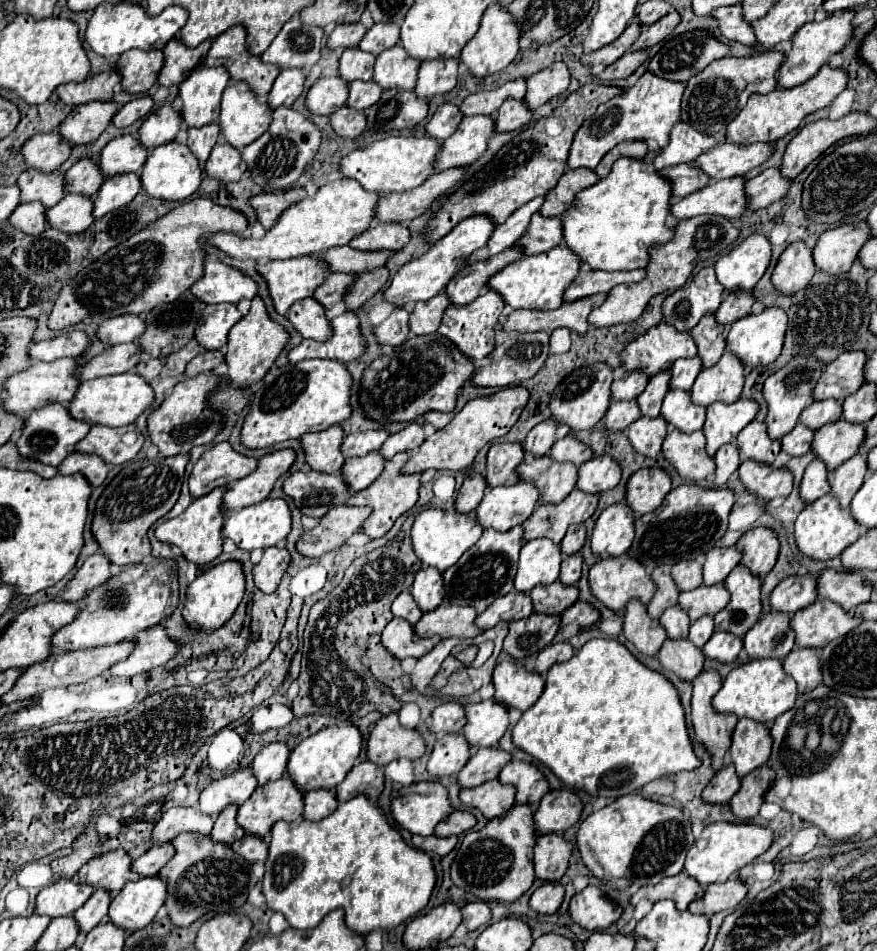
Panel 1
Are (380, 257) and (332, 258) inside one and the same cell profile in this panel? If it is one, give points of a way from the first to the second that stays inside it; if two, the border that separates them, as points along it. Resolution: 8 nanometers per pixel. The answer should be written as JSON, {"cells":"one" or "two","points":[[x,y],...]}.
{"cells":"one","points":[[356,261]]}

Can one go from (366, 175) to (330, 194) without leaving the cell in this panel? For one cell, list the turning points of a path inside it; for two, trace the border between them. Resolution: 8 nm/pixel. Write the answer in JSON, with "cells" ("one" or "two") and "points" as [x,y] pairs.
{"cells":"two","points":[[344,177],[347,179],[358,181],[368,192],[376,193],[379,195]]}

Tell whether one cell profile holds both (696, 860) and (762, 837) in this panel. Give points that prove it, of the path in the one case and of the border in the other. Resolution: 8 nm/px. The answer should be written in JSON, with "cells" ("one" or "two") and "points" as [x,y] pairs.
{"cells":"one","points":[[716,859]]}

